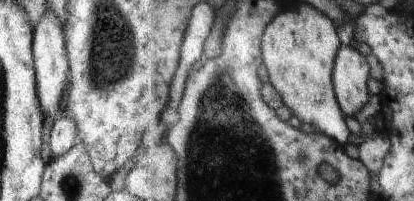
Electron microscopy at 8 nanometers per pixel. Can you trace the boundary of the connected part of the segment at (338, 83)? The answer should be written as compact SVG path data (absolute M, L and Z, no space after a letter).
M357 44L343 46L335 63L335 88L340 105L348 116L355 117L370 103L370 61L358 51Z

